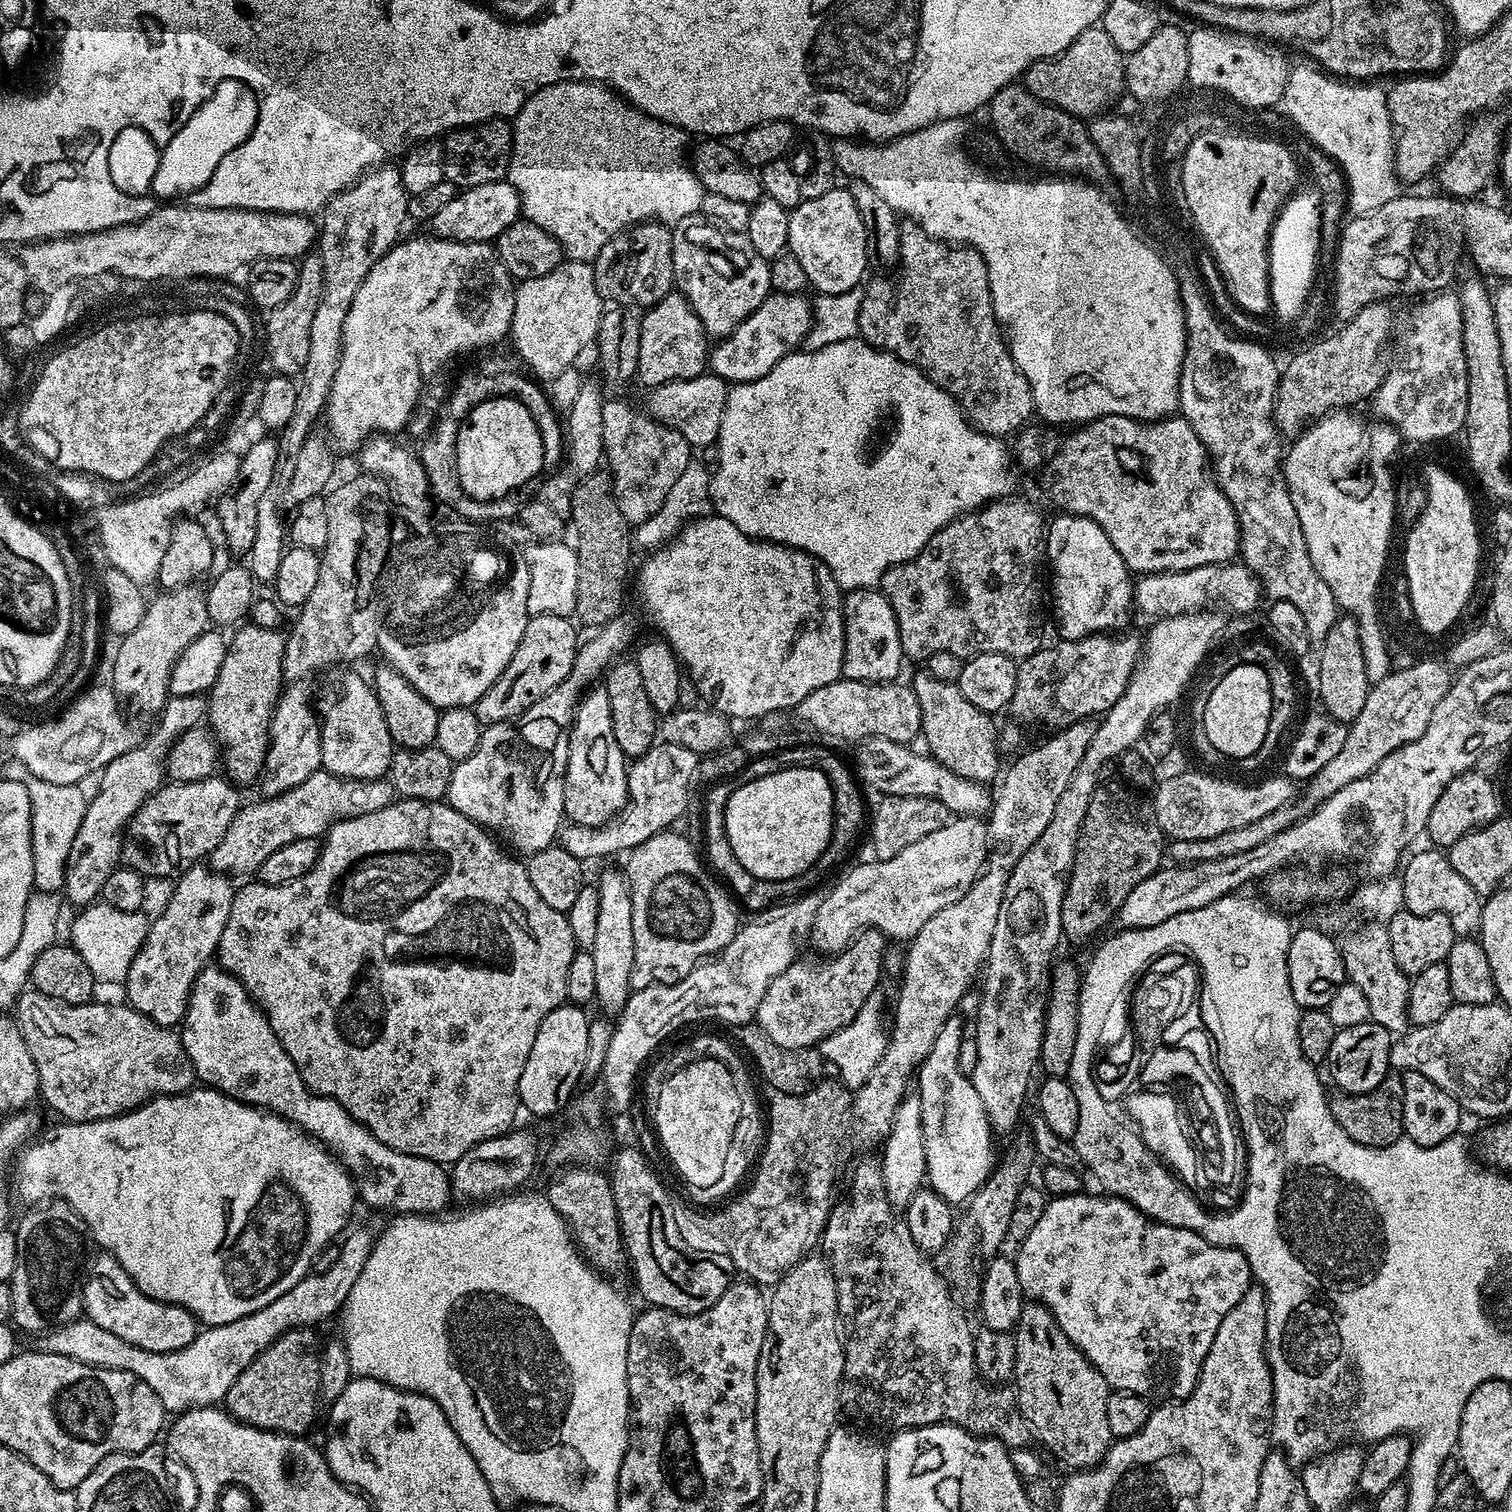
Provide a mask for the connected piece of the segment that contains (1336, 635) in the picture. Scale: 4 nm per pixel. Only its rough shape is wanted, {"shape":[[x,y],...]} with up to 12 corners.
{"shape":[[1341,615],[1319,647],[1321,709],[1349,725],[1366,706],[1360,624]]}

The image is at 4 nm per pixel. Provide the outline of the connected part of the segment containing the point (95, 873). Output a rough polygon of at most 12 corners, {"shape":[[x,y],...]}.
{"shape":[[204,696],[158,713],[160,748],[139,746],[99,773],[74,837],[63,895],[99,897],[128,823],[165,783],[166,752],[205,719]]}

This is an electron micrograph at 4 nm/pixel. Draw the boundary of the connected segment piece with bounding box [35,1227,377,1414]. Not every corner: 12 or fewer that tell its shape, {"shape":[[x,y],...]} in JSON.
{"shape":[[354,1228],[316,1270],[173,1352],[87,1318],[41,1352],[142,1378],[165,1413],[211,1408],[279,1336],[343,1309],[377,1233]]}

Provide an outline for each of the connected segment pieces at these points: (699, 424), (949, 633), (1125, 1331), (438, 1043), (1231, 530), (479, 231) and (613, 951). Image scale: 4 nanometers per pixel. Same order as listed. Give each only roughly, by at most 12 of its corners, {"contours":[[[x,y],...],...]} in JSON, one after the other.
{"contours":[[[711,372],[659,384],[645,411],[691,447],[713,445],[728,399]],[[993,500],[879,582],[909,661],[1042,647],[1046,516]],[[1111,1194],[1014,1259],[1109,1389],[1185,1400],[1253,1283]],[[447,802],[239,885],[215,959],[308,1088],[455,1164],[578,950]],[[1097,416],[1044,465],[1129,573],[1226,565],[1236,512],[1183,416]],[[507,178],[455,193],[432,216],[441,240],[494,242],[521,219]],[[623,871],[597,880],[597,1005],[624,1011],[634,970],[632,888]]]}

